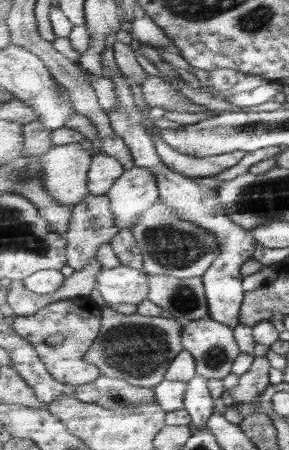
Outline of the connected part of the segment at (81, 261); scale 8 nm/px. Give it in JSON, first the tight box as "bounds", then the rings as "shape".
{"bounds":[65,194,122,271],"shape":[[[89,194],[87,200],[74,207],[71,228],[65,236],[68,240],[68,263],[75,268],[75,271],[83,270],[85,266],[91,264],[91,260],[95,258],[103,245],[112,243],[121,233],[122,228],[117,225],[112,201],[108,194],[102,196]]]}

